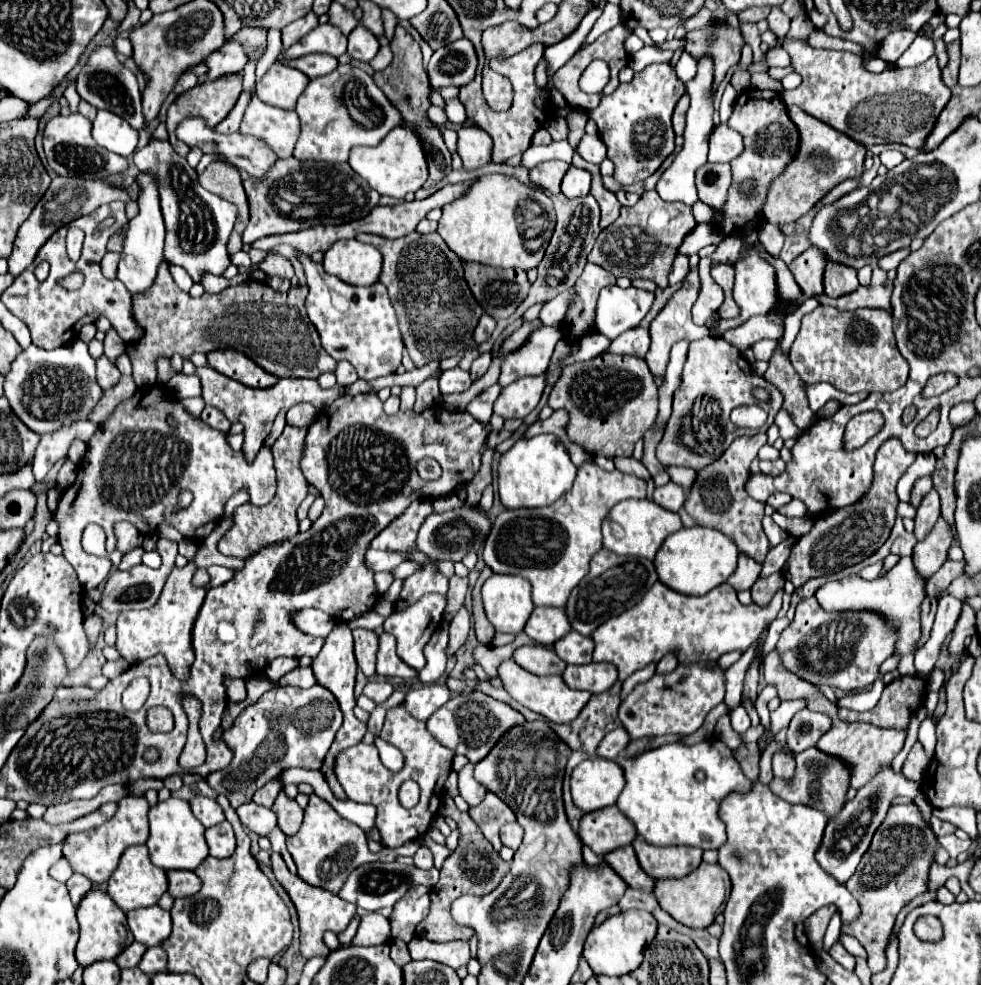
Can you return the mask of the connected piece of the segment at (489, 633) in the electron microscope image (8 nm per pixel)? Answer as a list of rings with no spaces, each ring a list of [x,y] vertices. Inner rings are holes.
[[[488,566],[482,568],[476,584],[474,584],[474,590],[472,590],[472,616],[474,616],[474,630],[476,630],[476,638],[478,642],[482,644],[490,644],[492,636],[494,636],[494,630],[492,630],[492,624],[488,622],[486,614],[484,614],[484,606],[482,606],[482,598],[480,598],[480,588],[482,584],[490,578],[492,570],[488,570]]]

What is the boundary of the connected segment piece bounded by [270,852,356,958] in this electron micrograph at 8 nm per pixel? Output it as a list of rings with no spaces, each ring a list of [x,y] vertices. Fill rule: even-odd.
[[[272,852],[270,856],[272,860],[272,872],[276,876],[276,880],[282,884],[282,888],[288,892],[290,900],[294,902],[296,906],[296,912],[298,912],[298,924],[300,924],[300,952],[306,956],[306,958],[312,958],[312,956],[324,956],[328,954],[328,946],[324,944],[322,936],[326,930],[332,930],[336,934],[340,934],[342,930],[348,928],[350,920],[356,916],[356,906],[348,904],[348,902],[340,902],[340,898],[332,892],[326,892],[326,890],[320,890],[316,886],[308,886],[306,882],[300,882],[298,876],[290,874],[282,856],[278,852]]]

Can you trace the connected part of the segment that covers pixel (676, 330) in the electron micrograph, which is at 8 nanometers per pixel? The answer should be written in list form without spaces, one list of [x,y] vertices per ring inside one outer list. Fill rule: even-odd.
[[[690,268],[686,278],[684,278],[684,284],[672,294],[672,298],[666,302],[666,306],[662,308],[662,312],[654,318],[652,326],[650,326],[650,336],[652,336],[652,346],[646,354],[646,364],[650,366],[650,372],[652,374],[664,374],[666,372],[666,366],[668,366],[668,354],[670,354],[670,348],[674,342],[682,340],[682,338],[688,338],[688,340],[694,340],[694,338],[704,338],[708,336],[710,332],[704,328],[704,326],[696,326],[692,322],[692,306],[698,298],[698,292],[700,292],[700,276],[698,276],[698,268]]]

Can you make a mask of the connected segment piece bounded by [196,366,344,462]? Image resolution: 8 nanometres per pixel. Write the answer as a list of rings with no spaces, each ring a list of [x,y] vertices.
[[[198,368],[196,370],[198,378],[202,380],[202,396],[204,396],[204,402],[208,406],[214,406],[218,408],[230,422],[242,422],[244,424],[244,444],[242,444],[242,454],[246,458],[246,462],[252,462],[254,456],[258,454],[258,450],[262,448],[264,444],[264,438],[270,434],[270,428],[272,428],[272,422],[276,418],[276,414],[282,410],[282,408],[290,408],[294,404],[300,404],[300,402],[310,402],[316,410],[324,410],[328,408],[338,396],[344,394],[344,388],[340,388],[338,384],[324,390],[320,388],[320,384],[316,380],[310,380],[310,378],[282,378],[276,386],[268,388],[268,390],[252,390],[236,380],[230,380],[228,376],[216,372],[214,368]]]

